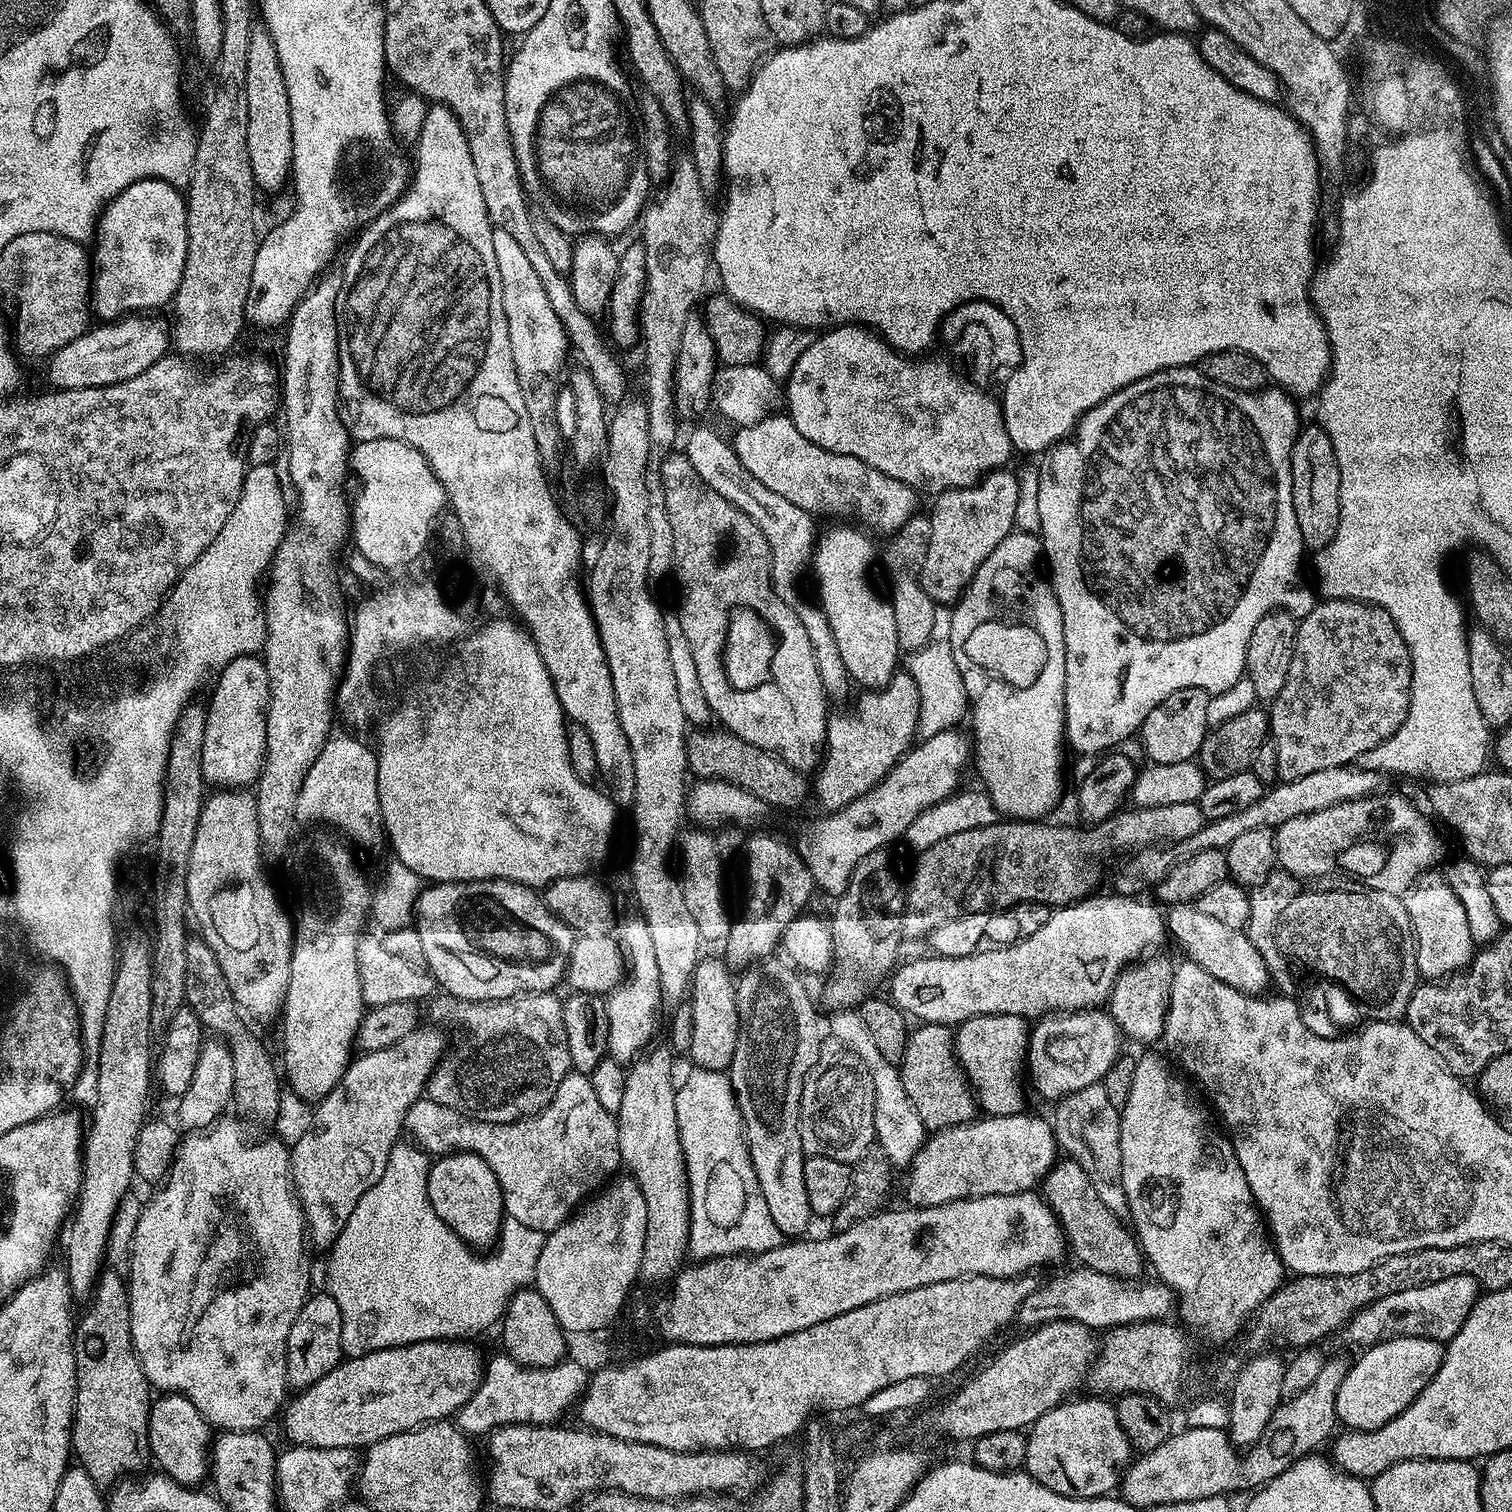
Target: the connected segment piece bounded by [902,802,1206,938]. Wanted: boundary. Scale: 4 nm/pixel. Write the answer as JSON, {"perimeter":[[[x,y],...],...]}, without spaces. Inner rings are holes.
{"perimeter":[[[1177,802],[1172,806],[1154,806],[1153,808],[1137,808],[1133,807],[1132,812],[1121,810],[1108,820],[1103,820],[1101,824],[1095,826],[1079,826],[1080,828],[1067,828],[1064,824],[1044,824],[1048,822],[1037,822],[1034,820],[1014,820],[1011,818],[1001,819],[999,822],[988,826],[982,826],[980,829],[963,830],[962,833],[952,834],[948,838],[944,838],[937,845],[930,846],[924,852],[919,853],[915,857],[916,865],[912,868],[912,877],[909,878],[908,884],[912,889],[908,892],[908,908],[912,913],[902,920],[902,928],[905,933],[908,932],[912,936],[927,937],[942,922],[953,920],[959,916],[969,916],[970,914],[978,914],[979,912],[998,912],[1002,908],[1009,908],[1015,904],[1046,904],[1049,906],[1063,906],[1066,904],[1075,904],[1078,900],[1083,900],[1095,893],[1096,888],[1100,884],[1100,867],[1111,858],[1115,852],[1124,852],[1120,854],[1128,854],[1137,848],[1147,848],[1154,844],[1162,844],[1165,842],[1175,842],[1182,838],[1190,838],[1190,834],[1198,834],[1198,830],[1202,830],[1205,826],[1204,815],[1200,809],[1199,803],[1191,804],[1190,802]]]}

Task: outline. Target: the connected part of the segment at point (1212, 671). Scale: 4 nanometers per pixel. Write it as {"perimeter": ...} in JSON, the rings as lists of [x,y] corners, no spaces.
{"perimeter":[[[1189,366],[1186,368],[1167,368],[1161,372],[1150,374],[1133,384],[1127,384],[1122,390],[1110,394],[1098,406],[1094,406],[1080,417],[1075,432],[1066,440],[1060,441],[1049,448],[1043,457],[1044,464],[1039,465],[1040,477],[1038,478],[1038,518],[1040,519],[1039,535],[1042,537],[1042,552],[1046,557],[1046,568],[1050,573],[1050,583],[1056,592],[1058,606],[1062,610],[1062,634],[1064,635],[1064,653],[1066,654],[1066,682],[1064,683],[1064,735],[1067,747],[1073,748],[1076,754],[1104,754],[1117,746],[1123,745],[1129,738],[1135,737],[1140,731],[1142,722],[1146,722],[1146,714],[1158,706],[1158,702],[1166,702],[1174,690],[1183,688],[1201,688],[1210,694],[1215,694],[1234,686],[1245,675],[1245,664],[1247,662],[1247,643],[1260,619],[1268,612],[1277,610],[1288,612],[1295,618],[1303,618],[1310,614],[1310,610],[1318,603],[1313,589],[1304,585],[1300,577],[1300,559],[1306,555],[1304,539],[1298,530],[1298,518],[1294,514],[1294,494],[1292,493],[1292,475],[1290,474],[1290,458],[1292,447],[1300,434],[1302,421],[1300,412],[1296,409],[1297,401],[1289,393],[1279,386],[1268,386],[1259,392],[1239,392],[1230,386],[1222,386],[1206,374],[1202,374],[1199,367]]]}

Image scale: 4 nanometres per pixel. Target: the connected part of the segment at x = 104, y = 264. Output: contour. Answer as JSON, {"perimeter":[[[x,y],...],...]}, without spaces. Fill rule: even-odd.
{"perimeter":[[[139,180],[130,186],[126,186],[126,190],[122,190],[122,194],[115,196],[105,206],[104,211],[100,213],[98,223],[94,229],[95,244],[96,256],[94,252],[94,275],[91,277],[90,304],[94,309],[95,315],[97,317],[100,315],[99,319],[101,321],[111,322],[129,314],[148,314],[153,310],[160,310],[163,304],[171,305],[182,282],[182,274],[186,266],[186,254],[188,253],[188,201],[185,193],[165,180]]]}

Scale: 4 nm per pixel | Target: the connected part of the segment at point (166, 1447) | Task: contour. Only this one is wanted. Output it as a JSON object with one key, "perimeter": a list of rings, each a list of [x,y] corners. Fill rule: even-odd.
{"perimeter":[[[164,1394],[159,1397],[161,1400],[153,1399],[148,1410],[148,1451],[154,1464],[157,1464],[159,1471],[172,1480],[178,1481],[185,1486],[196,1486],[200,1479],[207,1477],[210,1472],[210,1449],[214,1439],[213,1429],[185,1396],[175,1394]]]}

